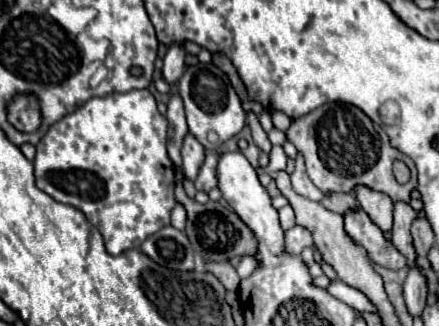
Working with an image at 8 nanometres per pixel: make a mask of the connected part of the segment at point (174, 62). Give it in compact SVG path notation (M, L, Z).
M173 44L169 46L165 58L163 58L163 78L169 82L169 84L175 84L181 74L185 72L185 52L183 52L183 46L179 44Z

